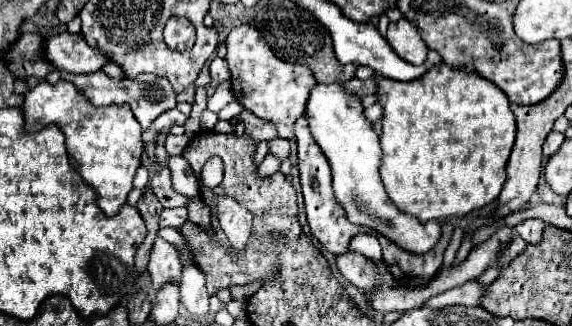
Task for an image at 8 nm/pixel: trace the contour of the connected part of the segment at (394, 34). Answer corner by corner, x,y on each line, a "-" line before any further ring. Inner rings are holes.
401,18
397,22
391,22
385,38
387,38
389,46
397,52
397,56
401,56
405,62
409,62
409,64
425,62
427,46
421,40
417,28
413,28
413,24
409,24
409,20

